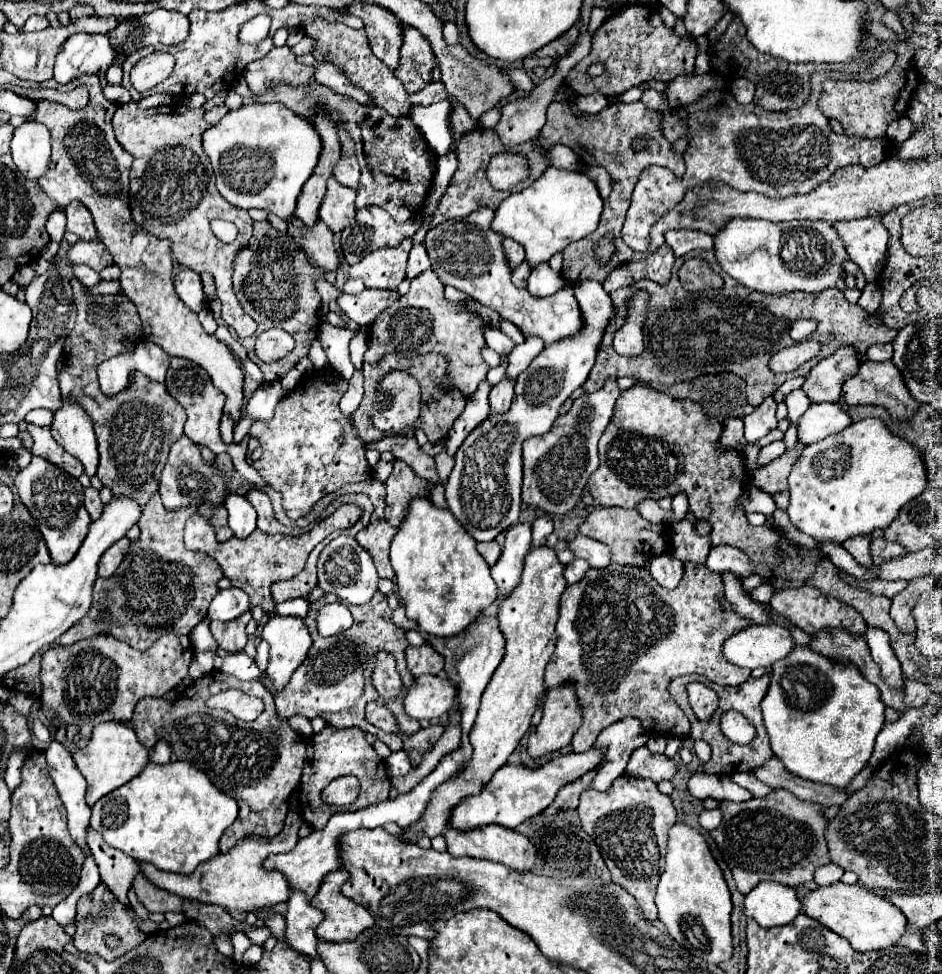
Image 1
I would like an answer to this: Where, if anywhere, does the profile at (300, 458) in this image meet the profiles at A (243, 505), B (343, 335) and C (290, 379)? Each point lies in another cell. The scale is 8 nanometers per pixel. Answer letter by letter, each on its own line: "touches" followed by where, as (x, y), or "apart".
A: apart
B: touches (338, 373)
C: touches (294, 387)

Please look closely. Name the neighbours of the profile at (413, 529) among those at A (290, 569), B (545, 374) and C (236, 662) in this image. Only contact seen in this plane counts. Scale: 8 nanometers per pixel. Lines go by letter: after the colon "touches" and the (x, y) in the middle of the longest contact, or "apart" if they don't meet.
A: apart
B: touches (462, 524)
C: apart

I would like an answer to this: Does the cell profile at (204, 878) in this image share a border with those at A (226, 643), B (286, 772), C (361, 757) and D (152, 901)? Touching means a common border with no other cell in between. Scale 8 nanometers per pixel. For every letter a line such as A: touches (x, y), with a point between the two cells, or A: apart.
A: apart
B: touches (260, 835)
C: touches (300, 812)
D: touches (161, 887)

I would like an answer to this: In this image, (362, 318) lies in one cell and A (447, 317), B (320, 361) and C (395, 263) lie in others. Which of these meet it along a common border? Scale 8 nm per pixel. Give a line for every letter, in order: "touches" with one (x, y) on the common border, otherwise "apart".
A: touches (385, 309)
B: apart
C: touches (381, 288)

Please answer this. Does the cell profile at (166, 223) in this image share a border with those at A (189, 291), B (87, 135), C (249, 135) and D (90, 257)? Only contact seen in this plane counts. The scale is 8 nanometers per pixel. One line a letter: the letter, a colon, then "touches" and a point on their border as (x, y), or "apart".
A: touches (191, 269)
B: touches (157, 237)
C: touches (214, 176)
D: apart

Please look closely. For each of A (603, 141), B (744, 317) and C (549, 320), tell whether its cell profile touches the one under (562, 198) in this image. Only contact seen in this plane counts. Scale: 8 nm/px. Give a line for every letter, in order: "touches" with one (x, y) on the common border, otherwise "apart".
A: touches (590, 233)
B: apart
C: touches (494, 229)

